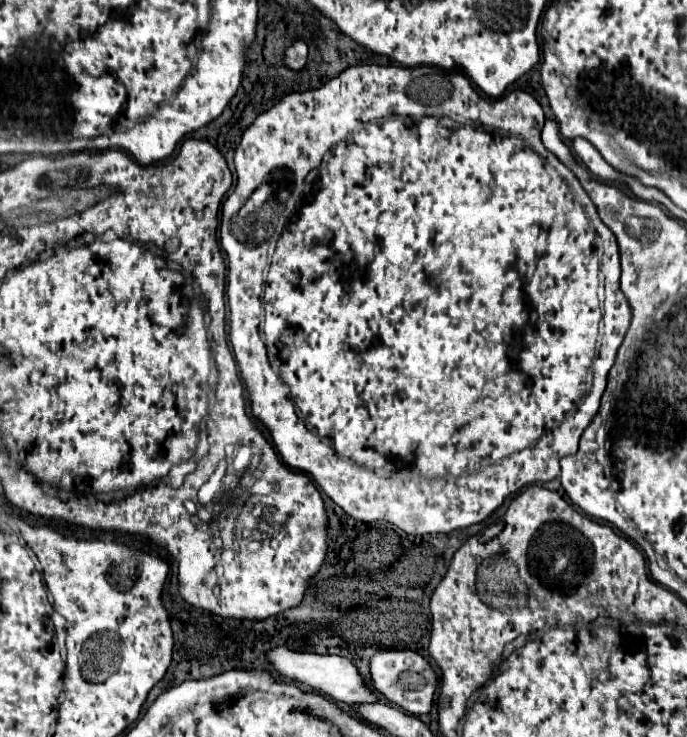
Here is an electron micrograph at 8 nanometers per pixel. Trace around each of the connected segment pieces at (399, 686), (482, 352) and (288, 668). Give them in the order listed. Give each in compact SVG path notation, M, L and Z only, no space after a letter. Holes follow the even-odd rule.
M379 650L371 658L371 680L373 688L401 710L423 716L431 712L435 692L439 688L439 676L435 668L417 652L411 650Z
M360 64L343 70L337 78L329 80L327 84L323 84L317 90L287 94L271 110L267 110L267 112L263 112L255 118L255 122L245 130L245 134L243 134L243 138L241 138L237 150L235 150L237 186L233 190L233 194L225 200L223 210L221 210L221 246L223 246L223 250L227 254L227 260L229 260L229 284L227 284L229 340L231 340L233 354L235 354L235 360L239 364L241 378L245 382L245 388L247 388L247 394L249 394L249 400L251 400L251 414L261 424L265 424L281 460L287 466L311 474L313 480L317 482L317 486L337 506L341 506L349 516L353 516L361 522L387 522L387 524L391 524L391 526L395 526L395 528L399 528L407 534L413 534L413 536L449 534L457 528L467 528L471 524L479 524L479 522L487 520L497 508L501 508L503 502L507 500L507 496L515 494L523 486L553 480L559 474L559 460L563 456L569 456L569 454L577 452L579 438L581 438L583 430L589 426L589 422L593 420L593 416L599 410L599 400L601 400L601 394L603 394L605 384L607 384L607 374L609 374L609 370L615 362L617 350L619 350L619 346L623 342L623 336L625 336L625 332L629 328L629 322L631 322L631 310L629 310L629 304L627 304L627 300L625 300L625 296L619 288L621 266L619 266L619 250L617 250L617 242L613 238L613 232L605 224L601 224L597 209L593 206L593 202L589 200L589 196L585 194L585 190L581 188L581 184L577 182L575 174L555 156L546 158L551 152L545 150L545 146L541 146L541 136L539 134L541 134L543 122L545 122L545 116L543 116L543 110L541 110L539 102L523 90L513 90L513 92L501 96L501 98L491 98L489 100L489 98L483 98L475 90L475 86L471 84L471 80L465 74L461 76L457 72L443 70L443 68L437 68L437 66L405 68L405 66L396 66L396 64L385 66ZM427 104L441 104L441 108L439 108L441 112L439 110L429 112ZM537 268L539 268L539 274L543 274L541 276L543 282L539 280L539 286L537 286L537 280L529 282L529 274L533 274ZM599 320L603 320L605 332L603 332L603 338L601 338L601 348L599 348L599 352L595 352ZM461 478L477 478L477 502L469 502L469 498L473 498L473 494L469 494L469 490L465 490L465 482L461 482Z
M275 648L267 654L269 662L277 668L277 672L289 680L299 680L301 684L309 686L311 690L319 690L323 692L325 696L337 700L337 702L343 702L343 704L375 704L379 700L377 692L371 690L365 682L363 682L363 676L359 674L357 666L349 660L349 658L343 658L343 656L321 656L321 654L309 654L309 652L293 652L293 650L287 650L287 648Z

